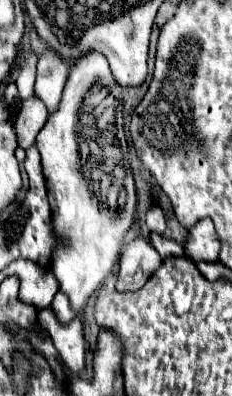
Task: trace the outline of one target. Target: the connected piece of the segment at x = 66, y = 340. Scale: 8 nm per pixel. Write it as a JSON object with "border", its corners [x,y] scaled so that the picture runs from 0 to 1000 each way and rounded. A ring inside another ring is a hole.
{"border":[[[168,790],[168,816],[228,856],[228,871],[246,876],[272,917],[297,937],[323,947],[358,937],[366,927],[366,851],[358,851],[358,816],[349,801],[297,811],[289,821],[263,821],[263,811],[237,801],[237,790]]]}

